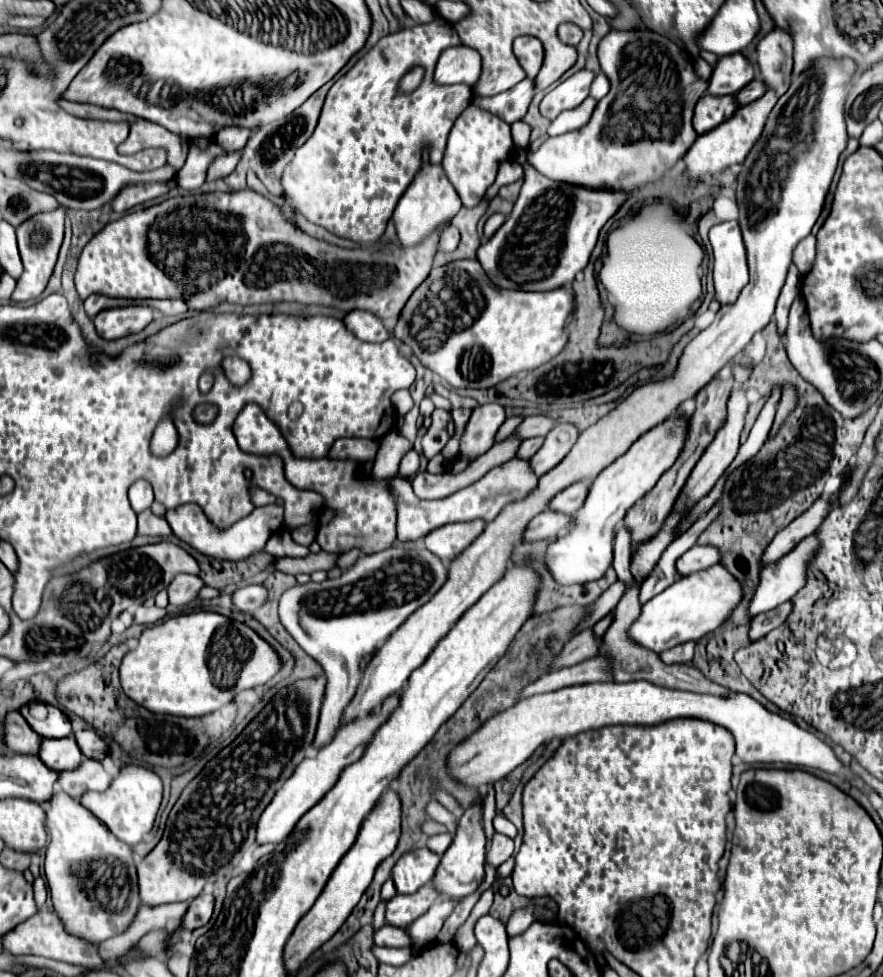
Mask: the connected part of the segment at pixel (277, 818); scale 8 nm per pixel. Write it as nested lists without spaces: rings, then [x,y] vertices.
[[[393,695],[393,699],[389,699],[389,703],[385,703],[385,707],[381,707],[381,711],[377,711],[377,715],[369,715],[369,719],[357,719],[357,723],[349,723],[349,727],[345,727],[345,731],[339,731],[329,745],[325,745],[323,749],[317,751],[317,755],[305,757],[297,765],[297,771],[293,771],[293,775],[285,781],[285,787],[281,787],[281,791],[277,791],[273,801],[263,811],[259,823],[257,823],[257,845],[281,843],[293,831],[295,823],[313,805],[317,805],[327,791],[333,789],[333,785],[337,783],[345,765],[361,759],[361,755],[365,753],[365,743],[369,743],[369,735],[373,735],[373,731],[377,731],[377,723],[381,723],[381,719],[385,719],[385,715],[389,715],[389,707],[393,707],[393,703],[397,703],[397,695]]]

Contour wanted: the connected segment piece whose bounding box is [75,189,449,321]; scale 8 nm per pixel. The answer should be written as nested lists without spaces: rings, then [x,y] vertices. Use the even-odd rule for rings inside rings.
[[[251,189],[231,193],[195,193],[187,197],[173,197],[159,205],[133,211],[105,225],[79,255],[75,289],[79,299],[87,299],[93,293],[117,299],[181,297],[187,307],[195,311],[205,311],[221,303],[261,305],[295,301],[303,305],[335,307],[339,311],[363,309],[383,321],[393,321],[401,313],[401,307],[415,291],[415,287],[427,279],[433,257],[437,253],[441,231],[445,227],[449,227],[449,223],[441,223],[441,227],[437,227],[433,235],[427,235],[417,247],[375,243],[359,249],[341,249],[303,233],[283,215],[279,205]]]

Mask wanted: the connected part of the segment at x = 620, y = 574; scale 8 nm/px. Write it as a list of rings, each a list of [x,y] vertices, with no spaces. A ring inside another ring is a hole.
[[[621,527],[615,535],[615,545],[613,545],[613,553],[615,553],[615,561],[613,561],[613,569],[617,573],[617,579],[623,583],[625,581],[625,595],[621,597],[621,601],[615,607],[615,619],[611,623],[611,627],[607,629],[605,637],[603,637],[603,647],[601,647],[601,655],[611,655],[613,659],[613,677],[617,683],[627,683],[627,681],[649,681],[649,683],[657,683],[659,687],[673,687],[679,691],[693,691],[693,693],[709,693],[709,695],[735,695],[731,691],[727,691],[727,687],[721,687],[709,679],[705,679],[695,667],[687,665],[687,663],[673,663],[667,665],[659,659],[659,655],[653,655],[653,651],[645,651],[645,647],[637,647],[637,643],[633,643],[633,639],[629,639],[629,627],[637,621],[637,615],[641,613],[641,603],[639,603],[639,585],[635,583],[629,563],[631,563],[631,551],[629,551],[629,543],[631,543],[631,535],[627,533],[625,527]]]

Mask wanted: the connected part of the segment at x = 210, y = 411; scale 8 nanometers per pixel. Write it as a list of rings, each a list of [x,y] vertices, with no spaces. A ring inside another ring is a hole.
[[[197,405],[193,411],[193,419],[201,425],[211,423],[217,417],[217,407],[215,405]]]

